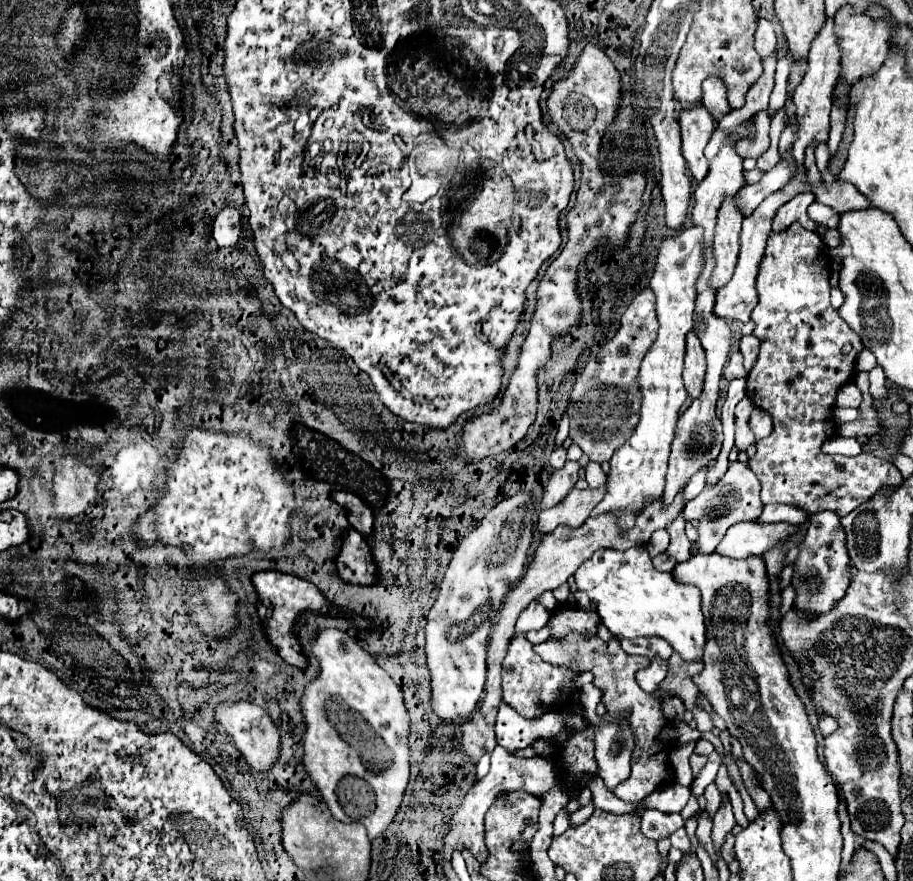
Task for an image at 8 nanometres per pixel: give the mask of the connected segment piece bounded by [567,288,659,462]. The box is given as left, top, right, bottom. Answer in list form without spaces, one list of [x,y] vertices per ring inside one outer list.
[[[650,288],[635,296],[623,314],[621,328],[595,356],[593,362],[587,362],[581,378],[577,378],[573,392],[569,396],[567,416],[569,416],[569,438],[577,444],[593,462],[605,462],[613,452],[631,438],[635,432],[635,422],[639,422],[639,362],[647,354],[649,346],[655,342],[659,322],[655,307],[655,294]]]

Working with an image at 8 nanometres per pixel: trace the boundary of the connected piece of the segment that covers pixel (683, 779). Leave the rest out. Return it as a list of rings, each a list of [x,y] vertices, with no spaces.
[[[687,742],[687,744],[679,744],[673,748],[671,752],[671,764],[675,766],[675,772],[679,774],[679,782],[683,786],[691,786],[693,782],[693,772],[689,766],[689,756],[693,754],[695,742]]]

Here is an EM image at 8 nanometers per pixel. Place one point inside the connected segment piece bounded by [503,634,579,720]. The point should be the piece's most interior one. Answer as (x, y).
(532, 687)

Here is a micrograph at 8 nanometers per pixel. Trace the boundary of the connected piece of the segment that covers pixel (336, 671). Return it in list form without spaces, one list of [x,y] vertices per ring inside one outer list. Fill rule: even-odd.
[[[321,630],[313,644],[313,654],[321,664],[321,672],[305,688],[303,696],[303,716],[307,722],[307,732],[303,736],[303,764],[325,798],[331,814],[341,822],[365,824],[369,838],[375,840],[383,836],[395,820],[409,784],[411,750],[407,738],[411,730],[403,692],[375,658],[359,648],[345,632]],[[345,776],[357,776],[377,792],[379,806],[375,806],[373,816],[355,820],[341,808],[337,788]]]

